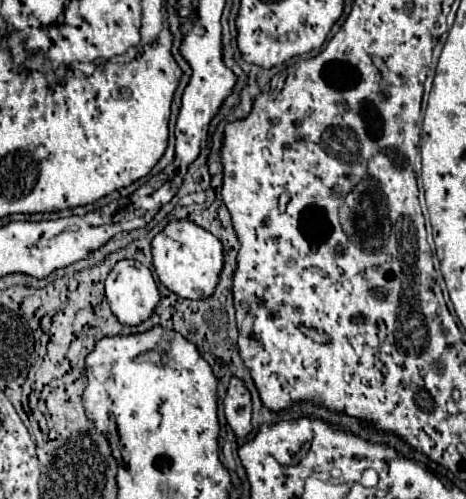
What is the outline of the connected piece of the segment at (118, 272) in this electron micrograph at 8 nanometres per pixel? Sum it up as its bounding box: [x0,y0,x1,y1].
[105,260,161,326]

